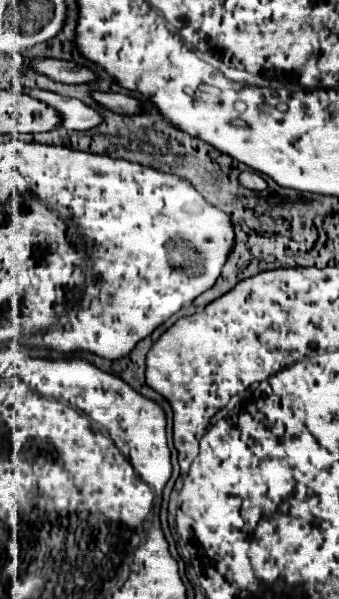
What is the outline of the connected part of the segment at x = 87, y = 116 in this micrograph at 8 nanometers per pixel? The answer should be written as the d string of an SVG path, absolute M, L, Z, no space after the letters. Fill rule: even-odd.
M31 90L29 94L35 96L37 100L43 100L45 104L51 104L51 108L55 108L63 116L63 128L91 130L103 122L103 116L97 108L77 98L65 98L47 90Z

